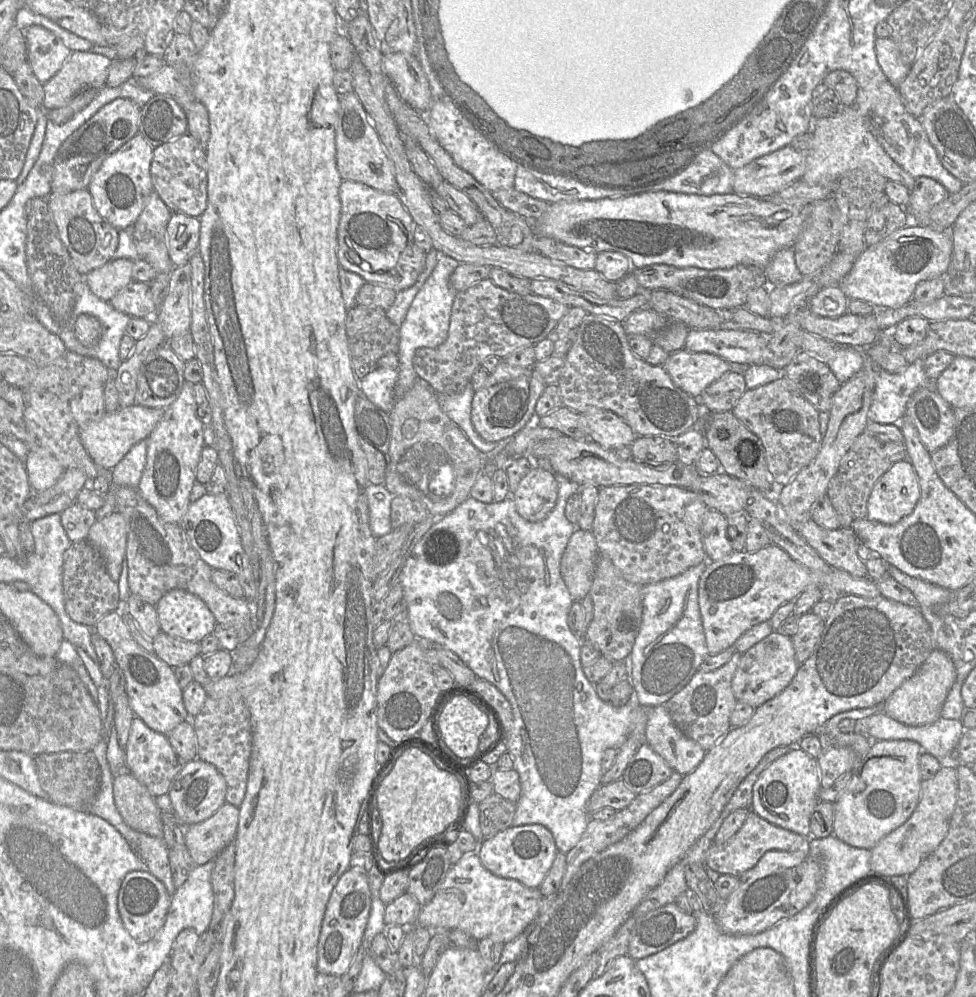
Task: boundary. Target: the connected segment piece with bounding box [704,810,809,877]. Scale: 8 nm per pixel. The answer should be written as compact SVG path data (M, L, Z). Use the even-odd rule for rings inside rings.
M750 810L742 827L731 838L721 845L713 843L710 846L706 853L704 865L719 874L740 877L753 868L764 853L770 850L802 851L805 855L809 855L809 838L774 825Z

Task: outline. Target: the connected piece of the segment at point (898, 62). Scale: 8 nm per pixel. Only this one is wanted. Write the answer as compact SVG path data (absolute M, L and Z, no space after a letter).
M877 37L875 51L883 73L897 87L908 75L911 65L904 62L898 45L891 37Z

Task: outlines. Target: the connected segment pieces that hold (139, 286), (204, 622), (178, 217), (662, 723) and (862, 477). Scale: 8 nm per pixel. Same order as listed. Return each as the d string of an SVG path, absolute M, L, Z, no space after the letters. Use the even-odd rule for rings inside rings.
M132 281L109 301L112 307L131 318L154 319L158 306L154 303L150 284Z
M183 589L166 592L155 608L161 631L182 640L200 642L217 624L204 601Z
M172 213L166 227L167 252L174 267L189 263L192 255L198 251L200 222L199 218L182 213Z
M665 705L648 710L645 740L670 768L682 776L693 771L706 753L696 741L678 729Z
M864 431L852 444L842 459L838 476L855 519L866 519L870 493L878 479L896 462L907 458L904 443L883 441Z

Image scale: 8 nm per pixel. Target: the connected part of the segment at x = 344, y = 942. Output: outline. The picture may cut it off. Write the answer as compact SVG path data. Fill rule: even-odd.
M349 867L332 889L325 907L317 945L317 971L341 976L358 951L371 910L371 892L367 872L362 867Z

